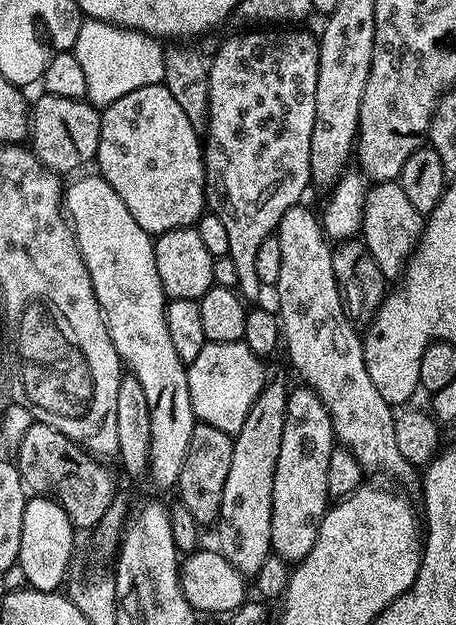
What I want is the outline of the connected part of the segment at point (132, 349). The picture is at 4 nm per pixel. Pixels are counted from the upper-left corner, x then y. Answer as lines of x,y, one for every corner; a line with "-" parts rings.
93,174
93,176
81,176
78,175
76,178
78,180
68,181
67,187
63,192
63,207
65,210
66,217
70,224
73,226
73,236
77,239
77,245
79,246
79,250
83,254
83,262
87,266
87,270
91,274
91,286
95,290
95,298
99,302
99,306
101,307
101,313
105,315
105,325
107,326
107,330
111,334
111,342
115,342
115,350
119,354
119,358
121,359
122,365
131,373
132,376
139,382
139,386
143,386
143,394
147,398
147,410
151,410
151,450
149,451
149,470
147,473
148,479
153,479
153,484
157,488
169,488
169,490
176,489
177,479
179,478
179,474
183,474
183,458
187,458
187,446
191,446
191,430
199,423
197,416
191,410
191,390
187,390
187,374
189,373
188,367
185,363
179,358
179,354
175,354
175,346
171,343
171,334
167,331
167,318
165,317
165,306
167,303
167,297
165,295
165,291
163,290
163,286
159,282
159,270
155,270
155,250
153,249
153,241
154,237
150,236
148,232
143,230
143,226
139,226
139,222
135,222
135,218
131,218
131,210
127,210
127,206
123,206
123,198
119,198
119,194
115,194
115,190
111,190
111,186
107,183
103,177
99,174

